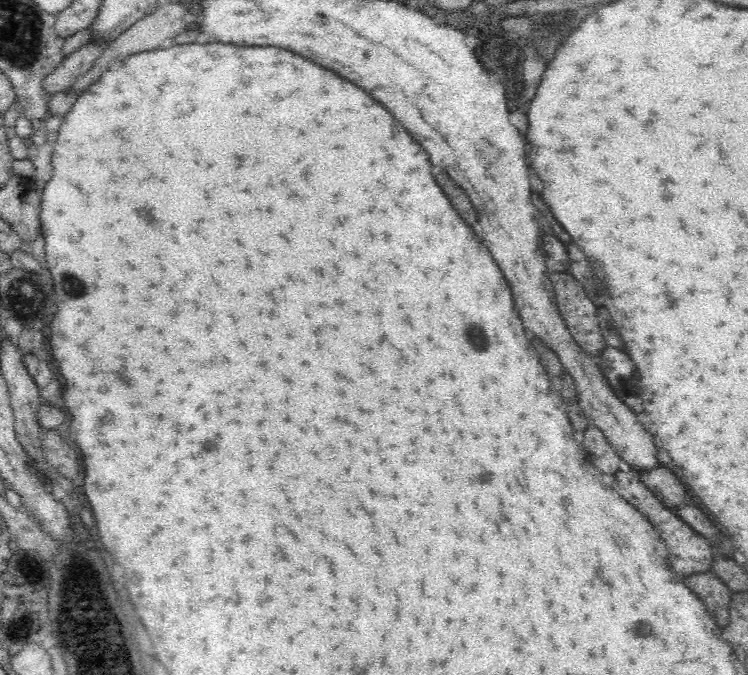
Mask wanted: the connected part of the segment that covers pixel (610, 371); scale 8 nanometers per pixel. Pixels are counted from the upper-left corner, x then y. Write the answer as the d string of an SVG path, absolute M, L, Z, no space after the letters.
M607 346L596 360L604 376L608 379L614 393L624 401L637 415L646 414L640 378L636 366L628 358L628 354Z

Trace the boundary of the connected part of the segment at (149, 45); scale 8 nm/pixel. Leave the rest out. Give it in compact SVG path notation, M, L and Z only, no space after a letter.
M163 1L160 6L156 9L156 12L148 14L146 18L138 20L136 24L128 27L118 38L115 38L113 41L108 44L106 48L101 52L98 60L83 74L80 75L73 83L68 85L68 88L65 90L66 94L70 92L78 93L78 96L83 93L84 90L87 90L91 85L94 85L99 78L106 72L106 69L115 61L115 60L124 60L130 55L138 54L139 52L150 51L154 48L158 48L158 45L161 42L168 42L173 39L177 34L183 31L185 21L182 21L182 17L186 16L186 7L180 5L178 2L167 2Z

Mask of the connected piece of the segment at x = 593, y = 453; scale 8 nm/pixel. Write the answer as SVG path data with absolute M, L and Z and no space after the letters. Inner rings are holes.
M589 425L584 430L584 448L589 454L590 462L596 464L601 473L615 475L619 471L621 456L618 451L607 441L603 432L594 425Z

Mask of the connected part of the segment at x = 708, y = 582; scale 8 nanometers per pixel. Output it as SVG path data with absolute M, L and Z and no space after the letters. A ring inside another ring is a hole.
M711 571L683 577L682 582L705 604L715 623L723 629L729 624L732 592Z

